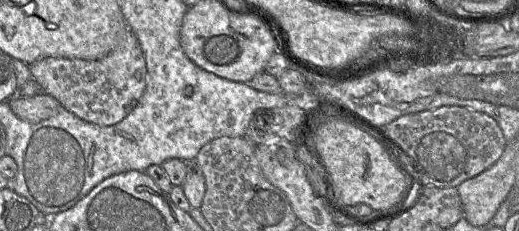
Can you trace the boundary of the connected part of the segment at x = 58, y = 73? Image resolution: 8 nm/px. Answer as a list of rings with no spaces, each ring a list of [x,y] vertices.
[[[128,29],[119,44],[101,59],[46,57],[34,62],[29,67],[31,78],[41,86],[43,93],[54,97],[63,108],[80,119],[99,126],[115,125],[122,121],[139,103],[147,84],[145,56],[131,29]]]

